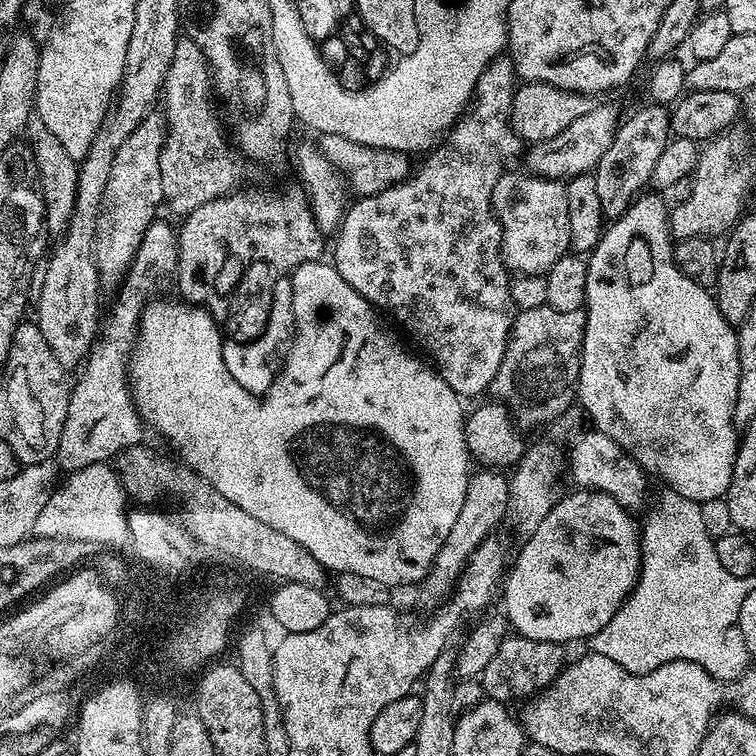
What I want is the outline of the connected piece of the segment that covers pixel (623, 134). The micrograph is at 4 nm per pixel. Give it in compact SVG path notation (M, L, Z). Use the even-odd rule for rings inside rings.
M664 106L647 107L641 112L634 113L629 120L627 117L617 127L614 142L610 142L610 150L602 154L602 158L595 166L594 186L598 190L598 202L602 206L605 221L611 222L623 216L633 200L649 187L654 166L662 155L662 150L666 150L672 136L669 109Z

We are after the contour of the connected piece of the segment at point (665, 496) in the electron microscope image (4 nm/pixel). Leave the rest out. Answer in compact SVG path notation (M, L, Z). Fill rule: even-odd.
M671 490L661 493L648 521L642 524L640 577L618 614L589 638L587 647L639 676L658 670L658 666L666 666L666 662L685 660L702 666L716 680L736 680L750 667L750 657L738 630L738 610L742 610L742 598L753 591L753 581L734 578L734 574L728 573L722 562L718 562L716 541L713 533L708 533L705 509L701 505Z

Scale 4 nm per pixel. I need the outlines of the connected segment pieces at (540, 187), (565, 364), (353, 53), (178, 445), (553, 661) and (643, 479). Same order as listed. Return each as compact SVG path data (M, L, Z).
M505 170L496 179L492 191L492 208L496 211L502 230L500 255L504 257L505 268L513 273L521 276L543 276L548 273L550 266L554 266L554 262L558 262L558 258L562 258L569 251L570 220L566 210L566 190L561 181L547 180L545 176L534 176L527 170L521 172Z
M547 304L517 311L516 320L512 323L506 342L506 350L502 354L502 362L498 366L498 374L493 378L490 389L491 395L496 395L493 397L511 412L517 428L527 430L536 428L539 424L548 424L551 420L558 419L571 404L574 404L584 338L584 313L584 308L559 312Z
M352 10L350 18L344 18L344 22L336 22L334 20L334 26L330 28L328 34L324 36L307 36L308 43L312 48L318 48L318 52L322 52L322 58L324 62L334 62L332 66L332 78L336 81L337 87L346 94L364 94L364 92L372 92L375 88L375 83L385 77L386 70L394 70L394 64L397 64L392 60L390 62L390 56L412 56L410 52L404 52L402 48L396 50L394 44L390 44L386 38L382 38L364 18L358 10Z
M320 260L306 262L292 269L290 275L298 280L293 322L299 326L300 336L296 340L296 348L292 348L292 360L288 360L286 378L280 379L280 384L276 384L272 396L261 400L251 397L236 387L233 379L229 379L229 371L222 354L225 341L216 329L218 320L206 307L193 306L180 298L153 299L145 304L144 313L140 315L136 347L132 349L128 361L128 386L134 406L141 421L149 429L156 428L158 435L165 436L169 446L173 448L171 451L202 478L206 478L206 482L210 482L210 486L214 486L214 490L218 490L222 498L230 498L230 502L234 502L238 510L246 510L246 514L258 518L258 522L266 522L266 526L298 542L298 546L307 550L329 573L362 574L365 582L372 583L373 580L376 584L389 584L392 588L400 588L403 584L419 585L435 564L438 550L442 550L442 542L446 542L446 534L450 534L454 522L458 522L458 513L462 511L462 502L466 498L470 457L464 441L466 408L460 405L463 404L462 398L454 390L450 390L450 386L446 386L435 367L415 360L376 321L377 309L366 298L362 298L362 294L358 294L358 290L354 290L350 282L346 282L346 278L342 278L342 274L338 274L338 270L331 263Z
M509 634L504 637L502 646L498 646L498 654L490 658L490 666L486 666L482 683L484 691L493 700L509 702L520 700L527 702L538 695L546 686L558 678L558 674L566 666L564 660L565 645L538 642L519 634Z
M587 430L569 448L566 448L566 464L572 468L572 480L577 489L590 492L605 492L614 497L623 508L637 510L644 504L648 496L649 477L634 457L623 452L614 442L614 438L606 438L606 434L595 430Z

